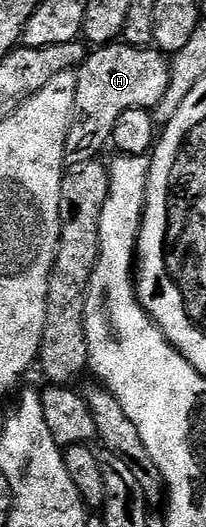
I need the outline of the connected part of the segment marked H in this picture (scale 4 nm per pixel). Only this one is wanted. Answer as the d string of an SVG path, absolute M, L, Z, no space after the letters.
M121 44L101 45L93 49L78 67L76 117L68 133L66 158L69 163L91 162L110 142L114 120L127 110L155 108L164 96L171 78L169 59L155 48L139 50Z

